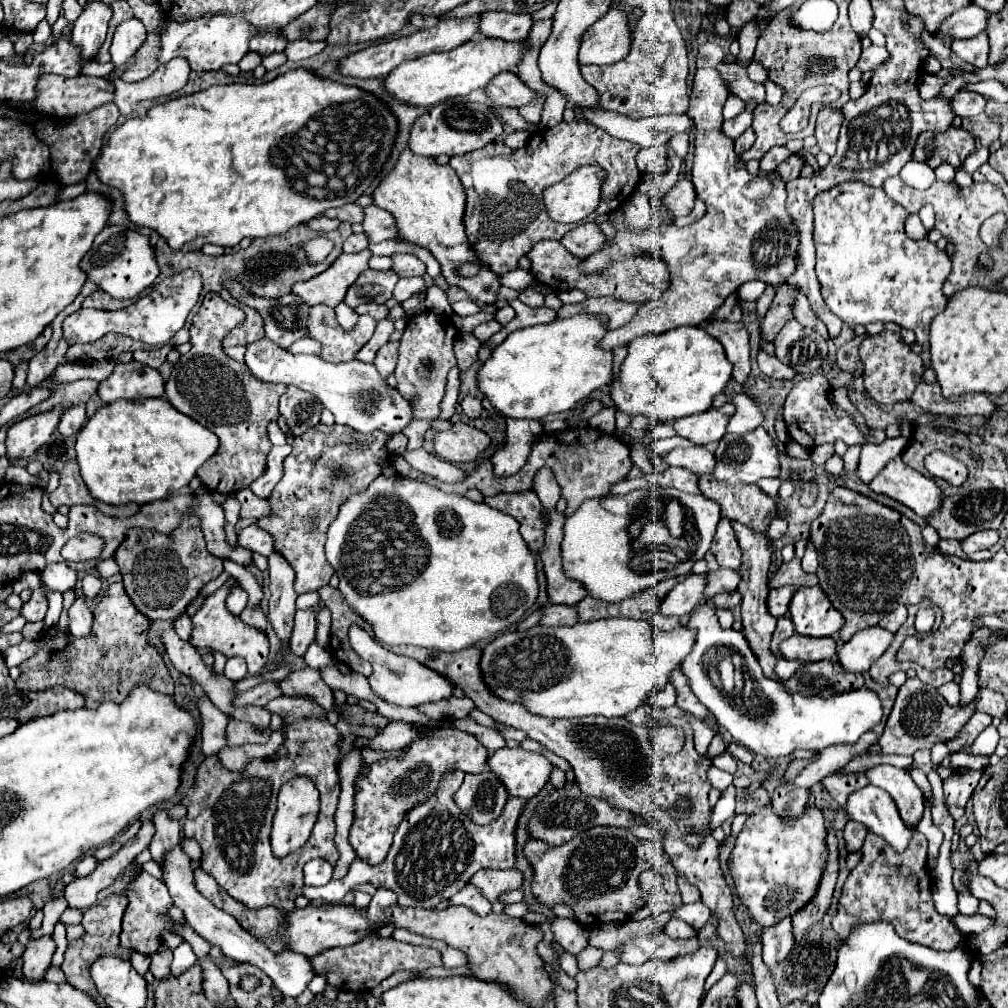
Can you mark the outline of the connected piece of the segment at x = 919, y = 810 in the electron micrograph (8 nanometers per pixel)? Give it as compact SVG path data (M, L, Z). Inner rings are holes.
M887 764L867 770L865 774L869 776L871 784L875 784L891 794L891 798L895 800L897 810L901 814L901 820L907 826L915 828L923 816L925 802L923 802L923 792L917 788L911 774L903 768L895 768L895 766L887 766Z

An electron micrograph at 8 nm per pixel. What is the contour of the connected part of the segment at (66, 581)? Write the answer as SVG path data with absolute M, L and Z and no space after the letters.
M49 564L49 568L45 568L41 574L41 582L55 592L67 592L69 588L75 586L77 582L77 572L71 570L67 564Z

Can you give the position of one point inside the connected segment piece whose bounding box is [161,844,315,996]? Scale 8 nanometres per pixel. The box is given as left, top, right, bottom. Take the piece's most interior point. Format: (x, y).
(291, 972)

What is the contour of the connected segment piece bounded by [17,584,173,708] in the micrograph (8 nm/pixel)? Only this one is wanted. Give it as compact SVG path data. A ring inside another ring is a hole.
M111 584L101 602L97 604L93 622L93 634L89 638L75 638L63 632L51 638L35 656L21 664L23 676L17 680L17 688L27 692L41 692L51 686L65 686L85 696L87 708L99 708L101 702L121 704L129 690L137 684L145 684L161 694L173 694L173 680L163 664L161 654L147 644L145 630L149 620L137 612L123 584Z

